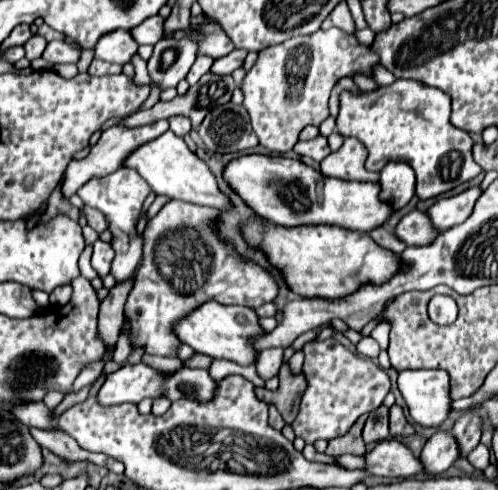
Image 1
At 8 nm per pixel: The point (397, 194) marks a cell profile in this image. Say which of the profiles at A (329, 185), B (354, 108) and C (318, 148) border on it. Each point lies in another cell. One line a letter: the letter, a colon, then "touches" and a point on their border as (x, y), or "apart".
A: touches (382, 199)
B: touches (405, 163)
C: apart

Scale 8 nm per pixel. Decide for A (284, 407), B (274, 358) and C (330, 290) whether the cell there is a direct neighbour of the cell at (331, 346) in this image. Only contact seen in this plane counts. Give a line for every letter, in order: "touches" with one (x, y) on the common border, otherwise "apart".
A: touches (300, 397)
B: apart
C: apart

